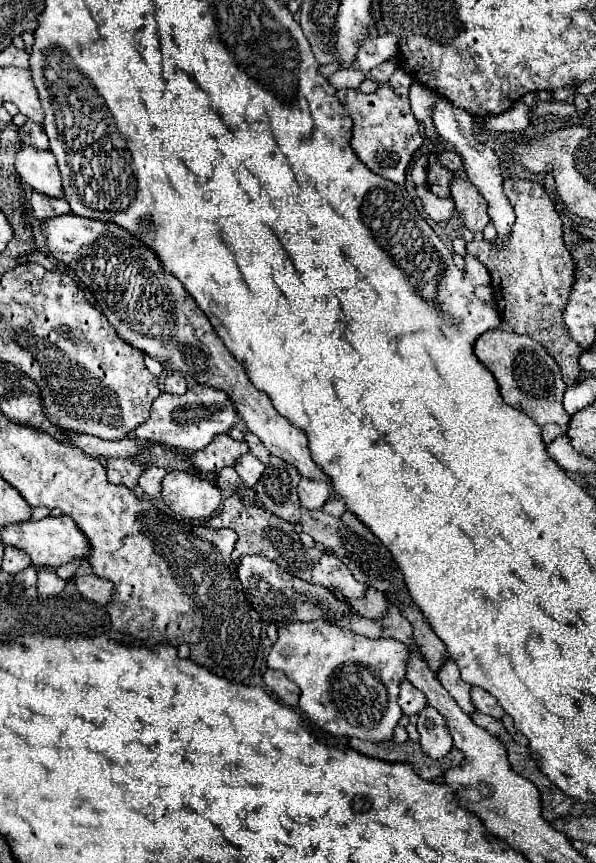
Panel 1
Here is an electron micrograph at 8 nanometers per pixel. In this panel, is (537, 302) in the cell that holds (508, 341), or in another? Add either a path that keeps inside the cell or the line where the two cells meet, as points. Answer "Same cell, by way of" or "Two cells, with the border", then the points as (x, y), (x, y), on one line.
Two cells, with the border (504, 327), (516, 334), (530, 336), (530, 338), (542, 344), (548, 351), (548, 354), (558, 363), (564, 384), (567, 387)

